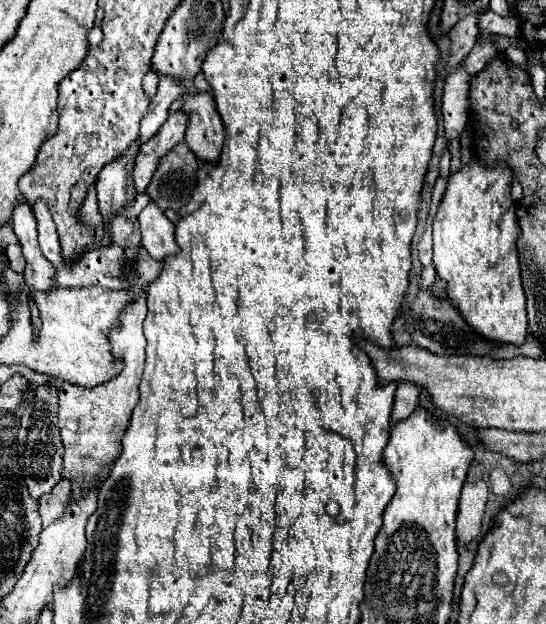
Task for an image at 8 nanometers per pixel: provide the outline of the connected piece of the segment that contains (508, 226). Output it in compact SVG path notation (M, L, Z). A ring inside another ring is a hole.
M476 157L470 165L464 165L450 177L448 189L434 219L434 267L438 279L446 281L446 293L450 301L472 329L476 329L484 339L496 343L522 345L526 341L528 319L516 255L516 235L520 235L520 227L516 227L516 207L510 195L512 179L514 175L508 171L508 167L484 167Z

